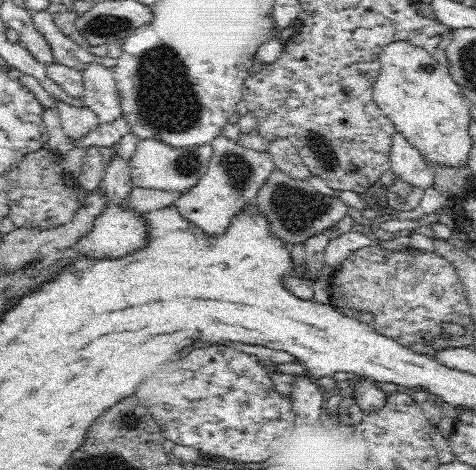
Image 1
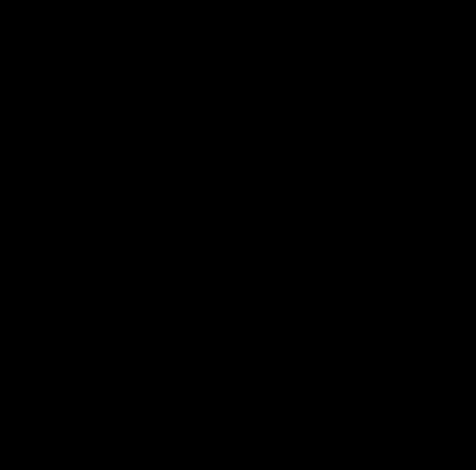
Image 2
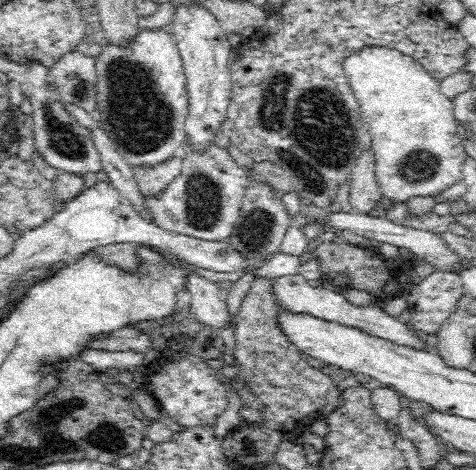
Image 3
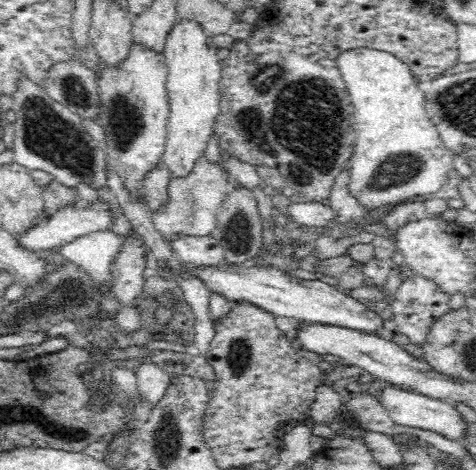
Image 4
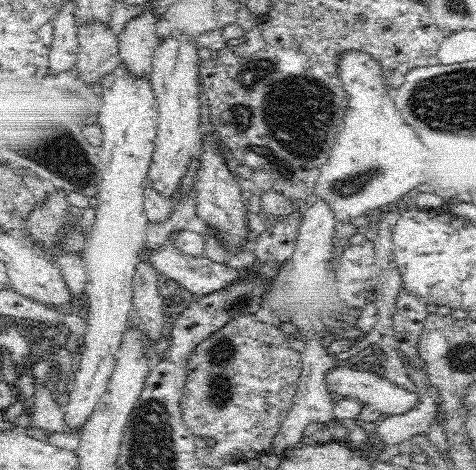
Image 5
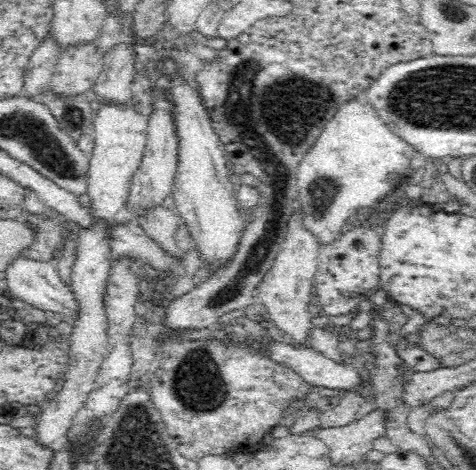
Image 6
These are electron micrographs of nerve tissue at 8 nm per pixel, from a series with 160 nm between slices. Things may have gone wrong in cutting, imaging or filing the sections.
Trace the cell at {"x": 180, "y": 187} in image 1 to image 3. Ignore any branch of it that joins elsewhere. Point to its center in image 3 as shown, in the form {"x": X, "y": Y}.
{"x": 152, "y": 182}

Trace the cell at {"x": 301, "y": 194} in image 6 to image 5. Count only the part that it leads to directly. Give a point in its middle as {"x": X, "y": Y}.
{"x": 374, "y": 144}

